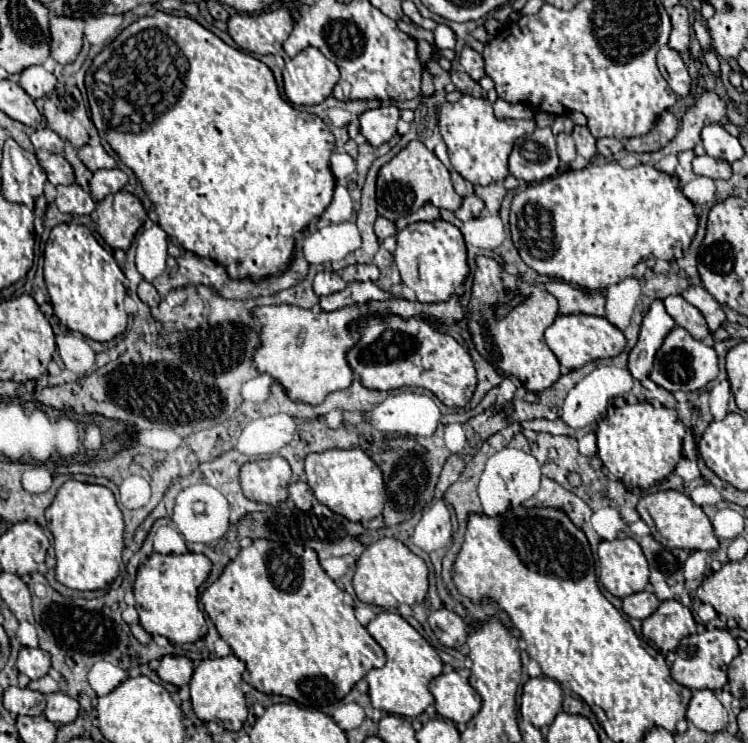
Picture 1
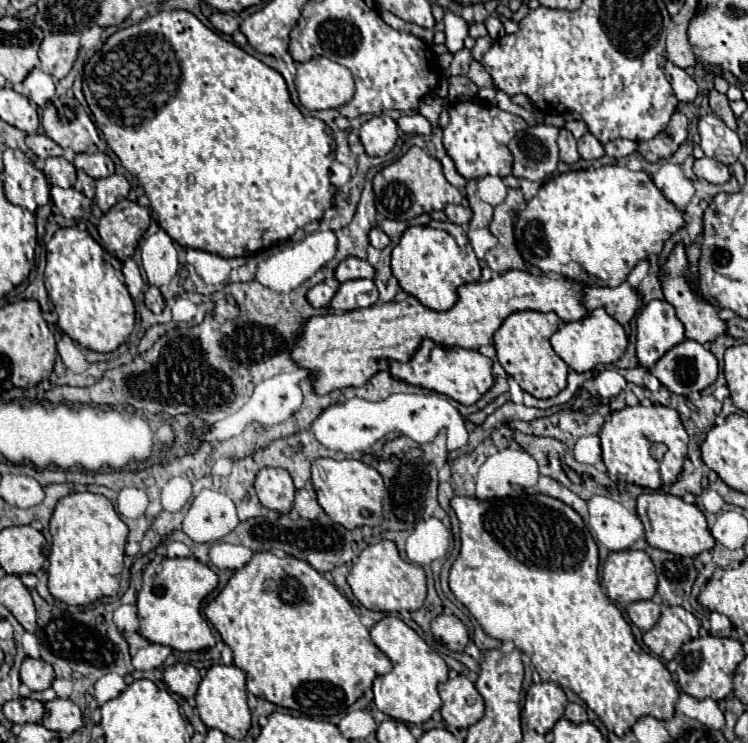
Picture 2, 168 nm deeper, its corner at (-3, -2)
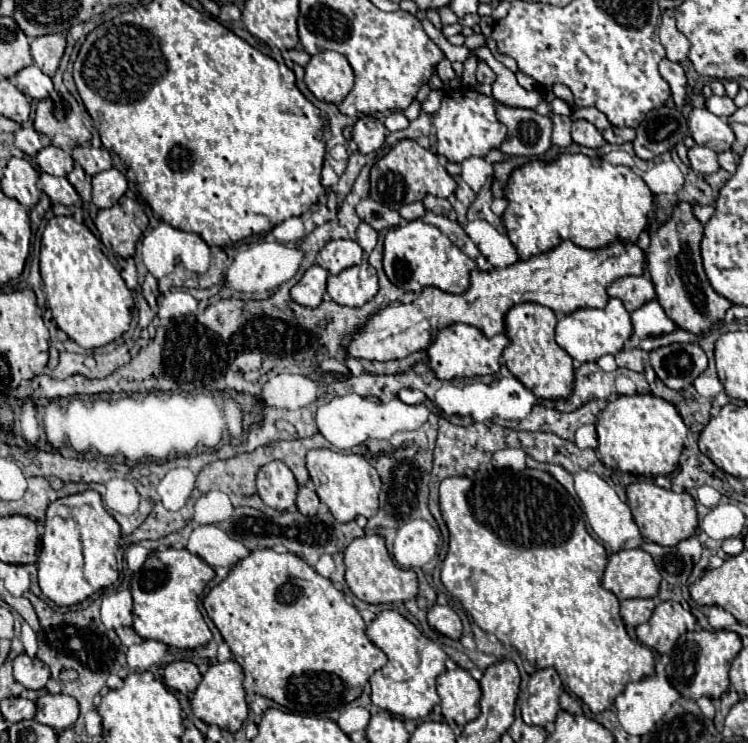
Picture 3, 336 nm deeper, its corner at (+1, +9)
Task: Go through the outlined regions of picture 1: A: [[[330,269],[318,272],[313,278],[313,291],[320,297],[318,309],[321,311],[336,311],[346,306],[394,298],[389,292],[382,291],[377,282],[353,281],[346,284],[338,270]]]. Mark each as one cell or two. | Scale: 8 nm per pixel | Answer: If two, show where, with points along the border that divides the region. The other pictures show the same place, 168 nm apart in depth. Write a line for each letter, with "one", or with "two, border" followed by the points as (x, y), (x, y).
A: two, border (347, 284), (342, 290), (337, 290), (320, 297)

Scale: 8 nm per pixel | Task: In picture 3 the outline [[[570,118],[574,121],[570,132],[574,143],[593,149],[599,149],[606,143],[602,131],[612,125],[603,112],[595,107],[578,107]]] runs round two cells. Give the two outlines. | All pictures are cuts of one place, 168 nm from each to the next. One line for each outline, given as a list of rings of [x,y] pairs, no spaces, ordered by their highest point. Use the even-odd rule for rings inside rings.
[[[578,107],[577,111],[570,117],[573,121],[577,119],[584,119],[593,123],[599,131],[605,131],[612,127],[611,122],[607,119],[607,116],[600,112],[595,107]]]
[[[577,119],[572,123],[570,134],[574,143],[587,146],[587,148],[599,149],[606,143],[602,131],[584,119]]]

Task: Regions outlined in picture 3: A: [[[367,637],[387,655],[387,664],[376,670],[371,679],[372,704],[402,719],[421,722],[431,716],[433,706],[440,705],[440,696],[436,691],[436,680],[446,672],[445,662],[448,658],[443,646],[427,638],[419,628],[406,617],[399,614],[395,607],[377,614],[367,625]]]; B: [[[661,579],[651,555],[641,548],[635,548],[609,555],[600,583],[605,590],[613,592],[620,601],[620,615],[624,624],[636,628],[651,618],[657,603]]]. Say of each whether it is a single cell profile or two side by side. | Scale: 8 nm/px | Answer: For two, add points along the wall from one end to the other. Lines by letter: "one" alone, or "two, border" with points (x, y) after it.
A: one
B: two, border (656, 599), (651, 597), (631, 597), (619, 600)

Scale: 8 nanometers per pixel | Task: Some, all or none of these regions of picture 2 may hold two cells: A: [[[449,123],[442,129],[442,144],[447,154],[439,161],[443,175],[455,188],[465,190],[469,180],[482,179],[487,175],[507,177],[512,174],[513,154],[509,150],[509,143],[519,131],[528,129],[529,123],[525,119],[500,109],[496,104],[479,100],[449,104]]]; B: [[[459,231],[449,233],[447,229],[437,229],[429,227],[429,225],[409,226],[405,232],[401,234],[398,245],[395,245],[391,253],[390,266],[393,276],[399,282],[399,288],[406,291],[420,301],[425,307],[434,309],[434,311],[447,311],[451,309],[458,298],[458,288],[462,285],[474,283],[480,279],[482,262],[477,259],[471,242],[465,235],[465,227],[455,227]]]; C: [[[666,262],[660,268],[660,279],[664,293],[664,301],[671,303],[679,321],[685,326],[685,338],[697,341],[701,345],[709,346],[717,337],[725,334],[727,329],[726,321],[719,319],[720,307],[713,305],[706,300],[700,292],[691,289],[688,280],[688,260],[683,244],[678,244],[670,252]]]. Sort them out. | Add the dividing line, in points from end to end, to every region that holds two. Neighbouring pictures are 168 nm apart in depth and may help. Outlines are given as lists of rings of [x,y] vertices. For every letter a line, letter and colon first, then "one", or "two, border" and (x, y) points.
A: two, border (447, 154), (452, 160), (455, 169), (468, 181)
B: one
C: one

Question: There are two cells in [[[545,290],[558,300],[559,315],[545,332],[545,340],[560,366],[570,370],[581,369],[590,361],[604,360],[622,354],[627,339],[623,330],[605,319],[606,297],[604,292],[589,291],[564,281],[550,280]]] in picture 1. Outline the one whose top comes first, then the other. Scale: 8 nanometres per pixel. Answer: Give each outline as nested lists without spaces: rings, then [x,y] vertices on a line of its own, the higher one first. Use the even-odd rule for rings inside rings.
[[[550,280],[545,290],[558,300],[559,314],[584,313],[605,317],[606,297],[604,292],[589,291],[564,281]]]
[[[584,313],[557,315],[554,323],[546,329],[545,340],[549,349],[556,355],[560,366],[570,370],[581,369],[590,361],[621,355],[627,344],[623,330],[612,325],[608,319]]]

